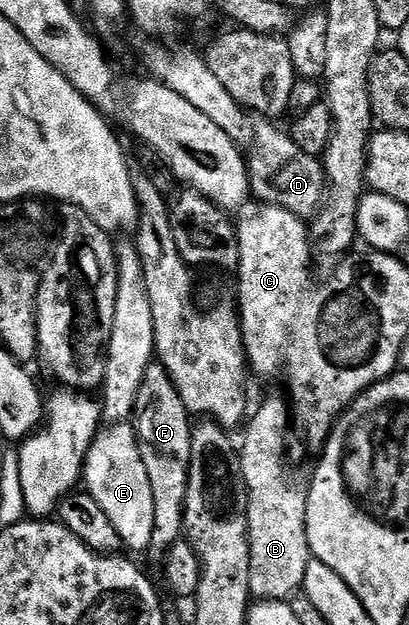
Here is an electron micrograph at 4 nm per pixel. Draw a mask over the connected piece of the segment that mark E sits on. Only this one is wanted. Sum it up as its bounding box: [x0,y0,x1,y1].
[82,421,153,552]

